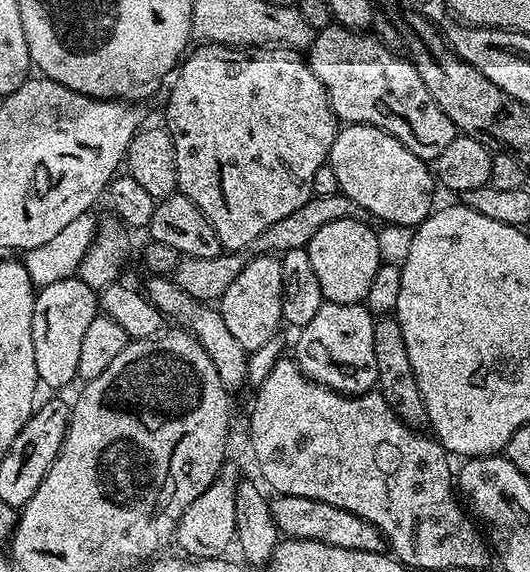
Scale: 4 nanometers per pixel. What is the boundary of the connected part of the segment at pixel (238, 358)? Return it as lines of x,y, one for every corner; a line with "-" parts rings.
152,276
147,280
149,282
146,297
160,309
161,314
171,321
173,318
176,321
173,323
177,327
183,328
193,338
197,338
202,348
206,348
206,356
214,360
214,368
218,368
218,380
222,380
225,390
235,392
240,385
245,385
248,377
249,351
244,350
242,344
238,344
238,340
234,340
234,335
230,333
230,328
226,328
226,320
222,320
219,309
215,305
194,300
190,292
178,288
176,282
169,277

